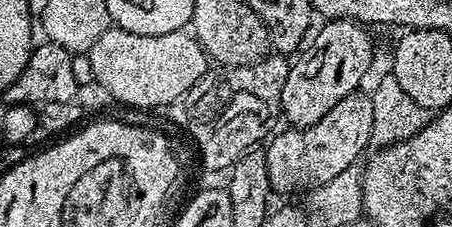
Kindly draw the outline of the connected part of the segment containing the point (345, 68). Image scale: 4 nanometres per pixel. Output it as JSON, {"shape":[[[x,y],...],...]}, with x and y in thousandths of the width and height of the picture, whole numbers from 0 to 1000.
{"shape":[[[737,79],[715,101],[708,137],[697,137],[686,198],[670,225],[673,256],[657,251],[644,278],[639,330],[633,335],[631,388],[619,432],[619,485],[624,520],[646,564],[670,564],[704,546],[732,480],[739,476],[761,427],[790,410],[799,392],[796,357],[814,326],[823,291],[823,167],[812,150],[799,101],[774,79]]]}

